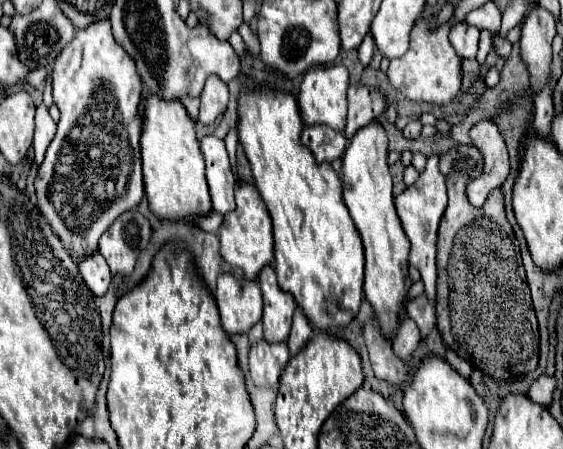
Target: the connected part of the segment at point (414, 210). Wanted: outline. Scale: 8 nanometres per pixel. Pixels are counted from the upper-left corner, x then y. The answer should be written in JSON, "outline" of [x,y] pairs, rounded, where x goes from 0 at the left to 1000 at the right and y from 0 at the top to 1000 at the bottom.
{"outline":[[[767,345],[758,354],[758,372],[755,381],[744,390],[744,399],[730,412],[730,416],[719,416],[716,430],[702,434],[702,465],[705,465],[705,479],[712,488],[712,501],[716,501],[716,514],[723,519],[726,537],[730,537],[730,563],[726,563],[726,590],[741,595],[744,608],[748,608],[748,621],[755,630],[755,661],[762,675],[773,675],[773,644],[776,644],[776,590],[773,590],[773,532],[776,532],[776,510],[780,510],[780,492],[783,492],[783,479],[794,461],[794,399],[783,390],[778,372],[780,347]]]}

